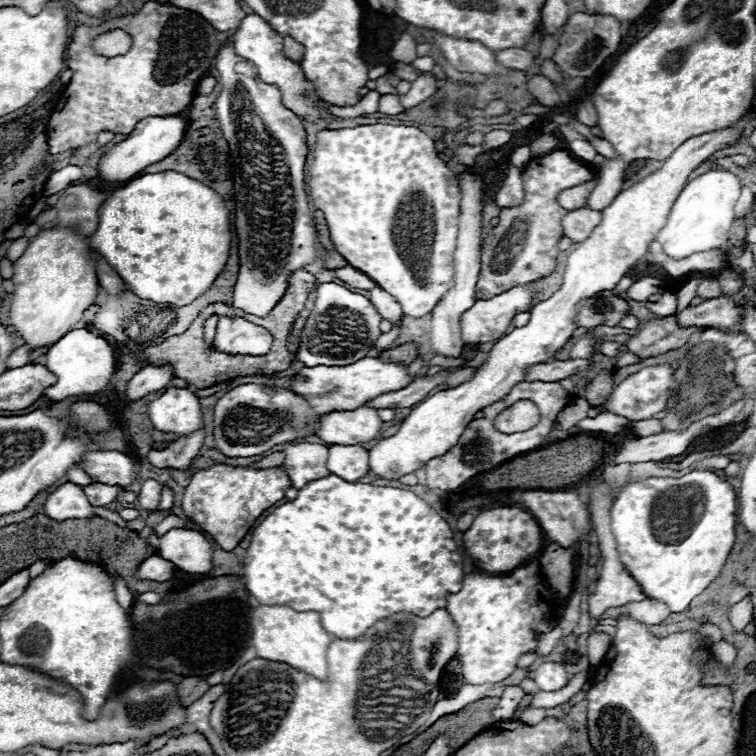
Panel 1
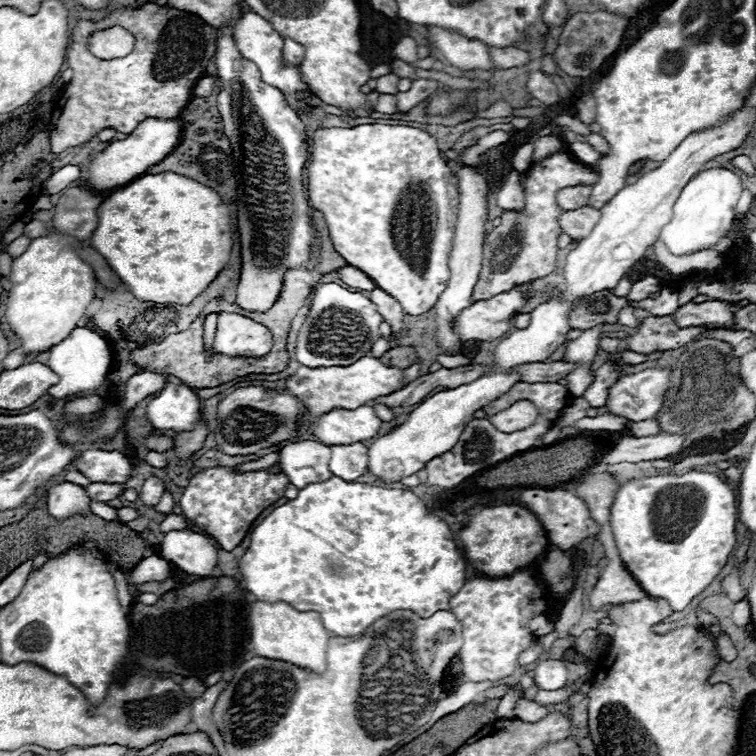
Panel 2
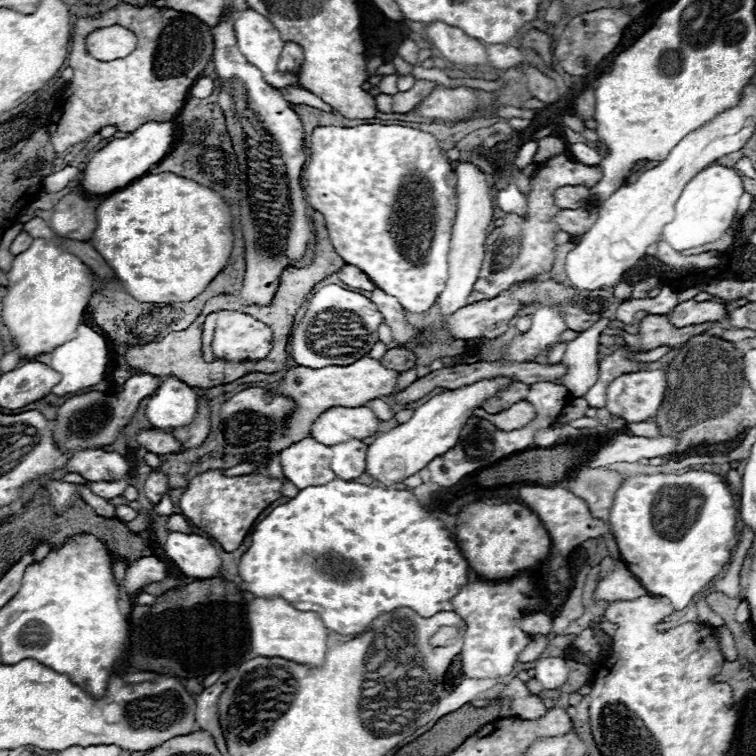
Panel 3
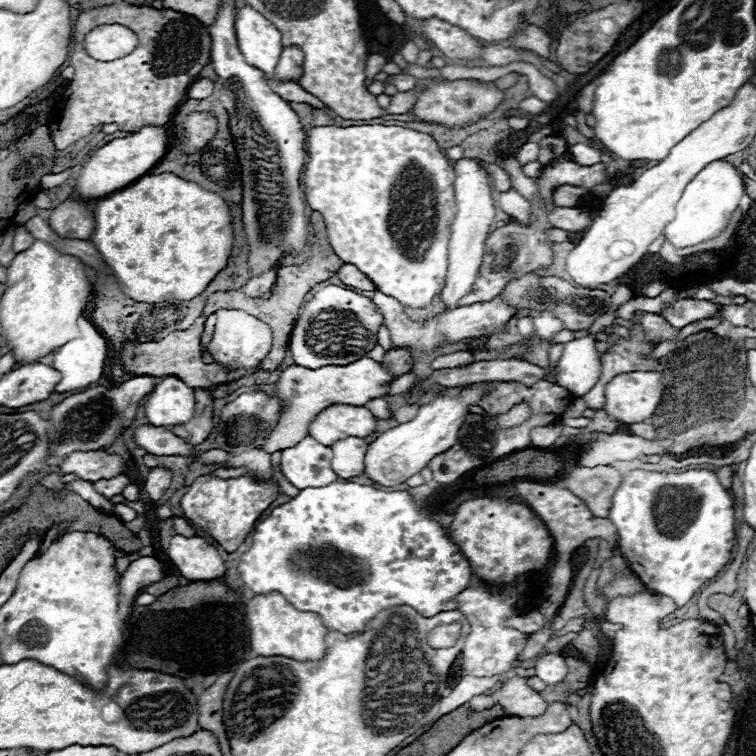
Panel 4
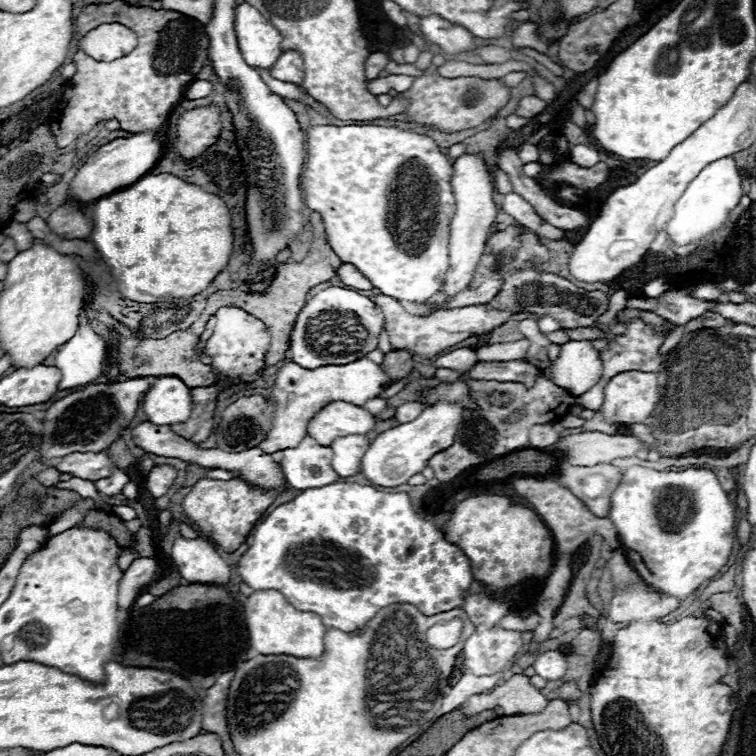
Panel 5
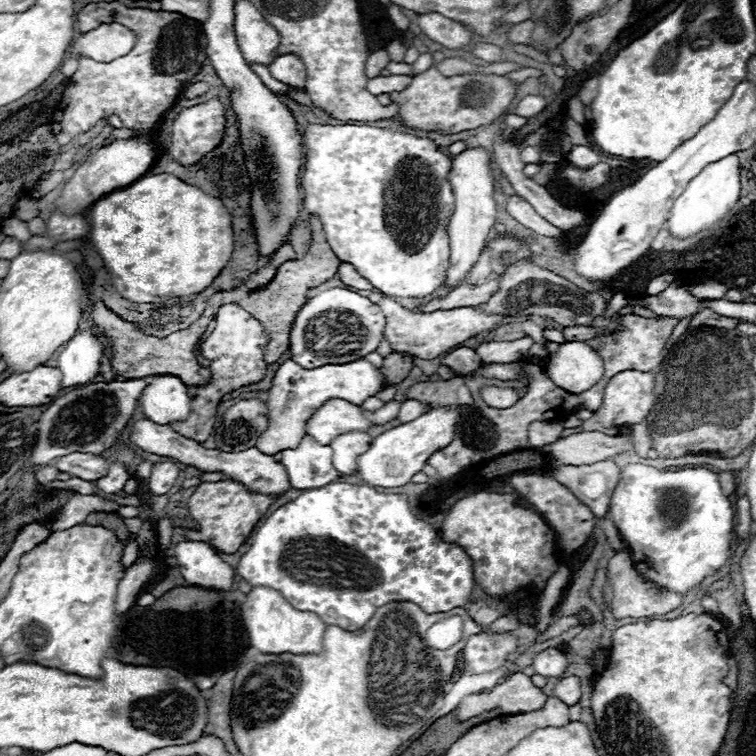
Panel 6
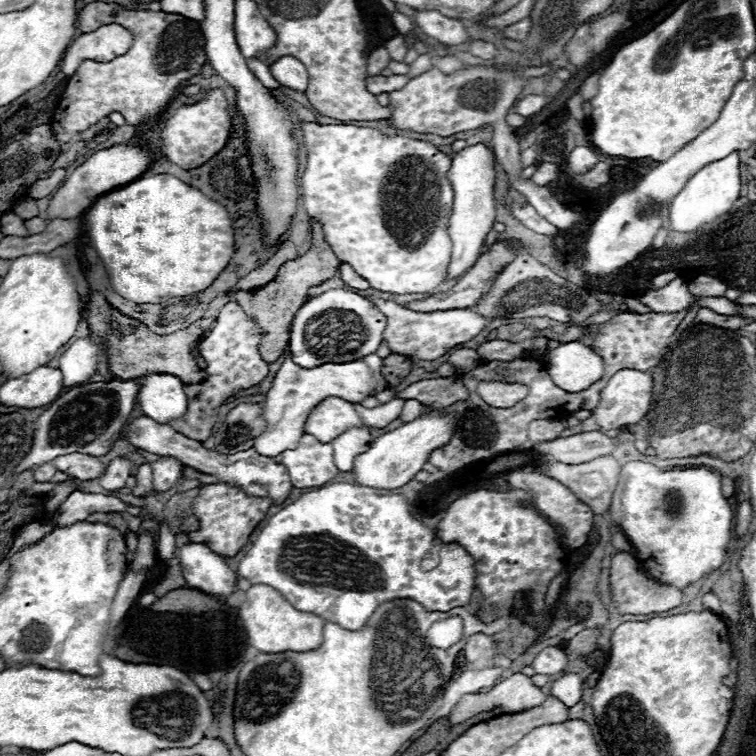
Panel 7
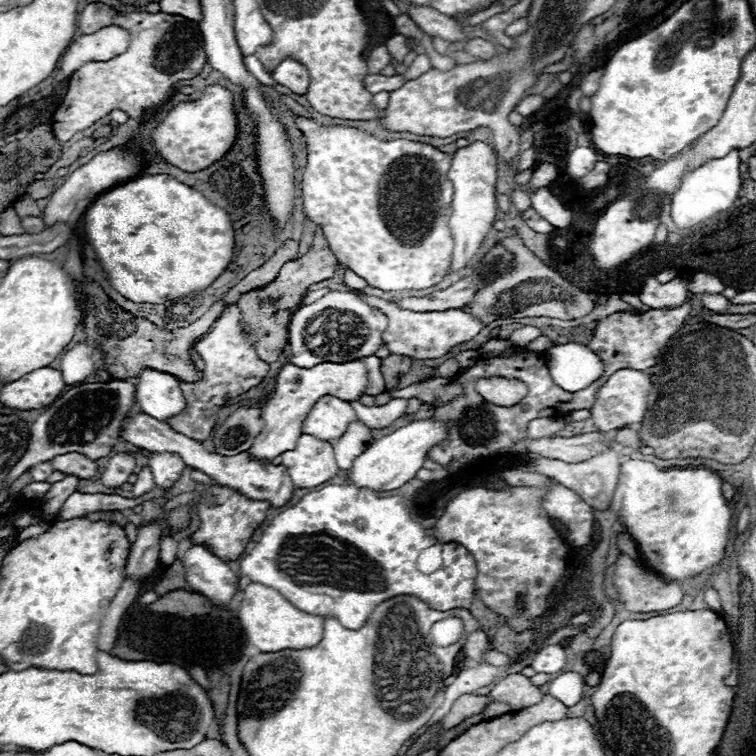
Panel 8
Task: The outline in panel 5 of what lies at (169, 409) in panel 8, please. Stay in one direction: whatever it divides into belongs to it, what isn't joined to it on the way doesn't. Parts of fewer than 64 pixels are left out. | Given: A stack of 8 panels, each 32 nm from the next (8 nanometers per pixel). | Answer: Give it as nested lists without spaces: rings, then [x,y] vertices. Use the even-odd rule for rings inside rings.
[[[158,376],[142,396],[142,408],[152,424],[184,422],[192,414],[190,388],[176,376]]]

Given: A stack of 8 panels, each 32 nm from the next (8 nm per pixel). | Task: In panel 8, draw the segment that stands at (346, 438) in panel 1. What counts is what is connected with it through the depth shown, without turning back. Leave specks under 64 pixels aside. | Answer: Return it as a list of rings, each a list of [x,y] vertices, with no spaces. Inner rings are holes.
[[[322,396],[308,412],[302,432],[318,440],[332,442],[346,432],[352,420],[356,420],[356,412],[352,410],[350,402],[334,396]]]

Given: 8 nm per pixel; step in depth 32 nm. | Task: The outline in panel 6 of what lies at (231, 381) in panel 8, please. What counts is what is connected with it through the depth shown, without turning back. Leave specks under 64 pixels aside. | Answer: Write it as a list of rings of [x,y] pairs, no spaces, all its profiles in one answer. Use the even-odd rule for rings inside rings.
[[[234,303],[226,304],[219,310],[215,318],[212,334],[200,344],[200,354],[210,360],[210,382],[204,386],[188,386],[186,392],[190,396],[190,414],[186,420],[172,422],[170,426],[196,442],[204,442],[214,428],[216,408],[222,402],[222,396],[242,388],[256,384],[266,374],[266,362],[262,356],[262,346],[266,344],[266,334],[261,322],[250,316],[244,309]]]

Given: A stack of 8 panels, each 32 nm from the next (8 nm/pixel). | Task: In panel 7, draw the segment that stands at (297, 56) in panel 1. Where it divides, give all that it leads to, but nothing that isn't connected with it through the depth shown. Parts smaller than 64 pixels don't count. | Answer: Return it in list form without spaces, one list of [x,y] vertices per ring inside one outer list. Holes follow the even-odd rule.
[[[284,56],[280,58],[272,68],[270,68],[272,76],[286,88],[292,88],[296,92],[306,92],[308,86],[308,72],[304,68],[304,64],[292,56]]]

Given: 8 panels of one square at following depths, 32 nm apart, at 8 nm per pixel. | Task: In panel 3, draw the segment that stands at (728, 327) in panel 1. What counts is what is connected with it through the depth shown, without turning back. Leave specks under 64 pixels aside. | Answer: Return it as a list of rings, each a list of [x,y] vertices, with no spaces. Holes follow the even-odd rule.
[[[686,300],[686,302],[678,302],[676,308],[666,316],[676,328],[684,328],[688,324],[700,324],[700,322],[722,322],[726,320],[726,306],[712,300],[706,302]]]

